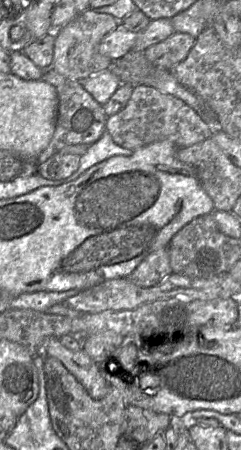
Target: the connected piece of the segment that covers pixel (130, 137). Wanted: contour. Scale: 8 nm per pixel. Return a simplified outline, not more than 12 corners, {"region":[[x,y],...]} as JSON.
{"region":[[134,86],[105,132],[131,151],[212,137],[191,107]]}

